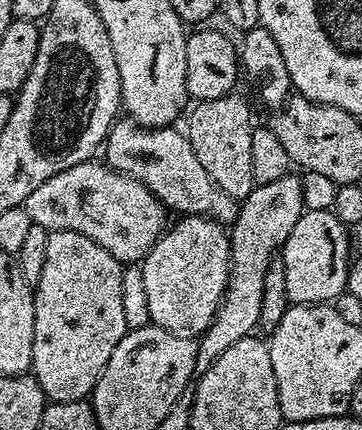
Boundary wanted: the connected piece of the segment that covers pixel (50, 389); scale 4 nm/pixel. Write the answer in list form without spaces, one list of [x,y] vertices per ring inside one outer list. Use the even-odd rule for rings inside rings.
[[[50,232],[48,247],[44,257],[44,271],[40,282],[33,285],[34,294],[34,333],[32,334],[32,362],[30,367],[35,382],[44,390],[51,404],[85,401],[91,395],[104,370],[112,350],[128,331],[124,322],[124,306],[120,299],[122,281],[121,260],[112,258],[104,246],[96,246],[92,238],[75,232]]]

